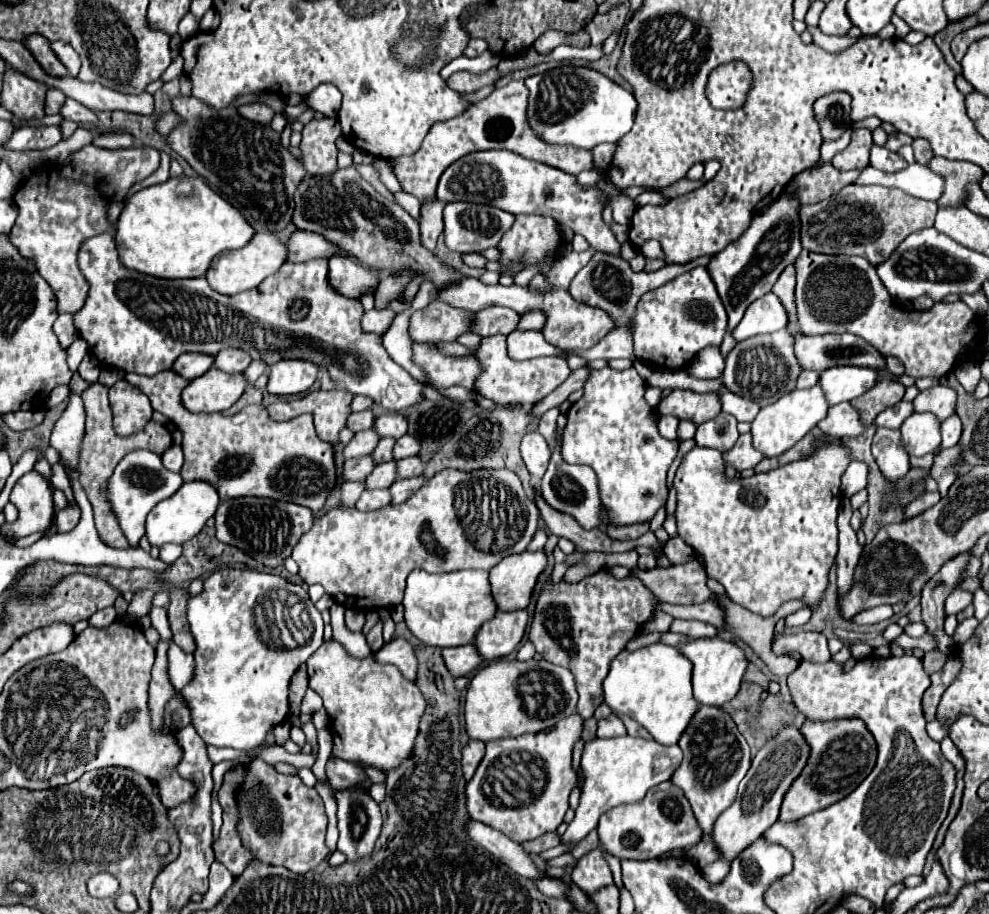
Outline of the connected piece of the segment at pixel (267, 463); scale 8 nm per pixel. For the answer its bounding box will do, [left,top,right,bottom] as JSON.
[125,370,335,512]

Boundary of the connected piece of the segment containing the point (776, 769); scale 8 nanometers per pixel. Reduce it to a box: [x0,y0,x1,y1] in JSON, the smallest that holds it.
[711,728,809,862]

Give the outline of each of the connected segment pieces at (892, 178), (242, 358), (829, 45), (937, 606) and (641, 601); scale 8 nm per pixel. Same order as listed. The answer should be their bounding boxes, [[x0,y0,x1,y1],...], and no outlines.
[[857,162,943,200],[213,350,251,374],[807,26,859,53],[921,552,969,654],[529,570,725,720]]

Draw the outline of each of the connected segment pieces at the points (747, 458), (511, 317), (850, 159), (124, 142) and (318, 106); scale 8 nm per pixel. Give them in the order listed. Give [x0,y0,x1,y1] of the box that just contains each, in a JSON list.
[[723,434,763,472],[475,306,519,336],[831,128,873,170],[93,132,135,150],[307,84,341,118]]

